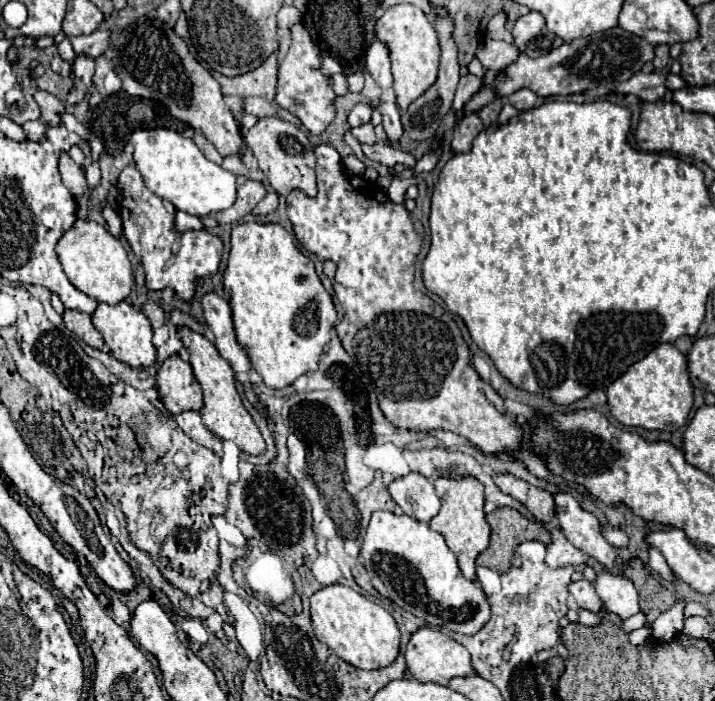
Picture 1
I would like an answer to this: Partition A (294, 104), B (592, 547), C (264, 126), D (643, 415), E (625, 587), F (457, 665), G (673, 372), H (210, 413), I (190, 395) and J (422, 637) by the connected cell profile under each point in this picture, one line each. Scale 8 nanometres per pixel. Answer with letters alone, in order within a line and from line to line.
A
B
C
D G
E
F J
H
I

